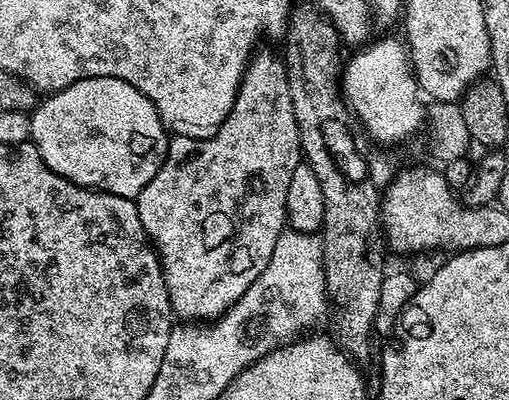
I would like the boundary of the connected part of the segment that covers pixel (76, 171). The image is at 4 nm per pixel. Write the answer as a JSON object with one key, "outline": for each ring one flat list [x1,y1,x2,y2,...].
{"outline":[[84,78,67,88,50,93,32,111,30,139,49,168,77,186,102,190,115,196,136,199,137,194,159,172,169,151,170,131,165,129,159,112,139,88,118,78]]}

